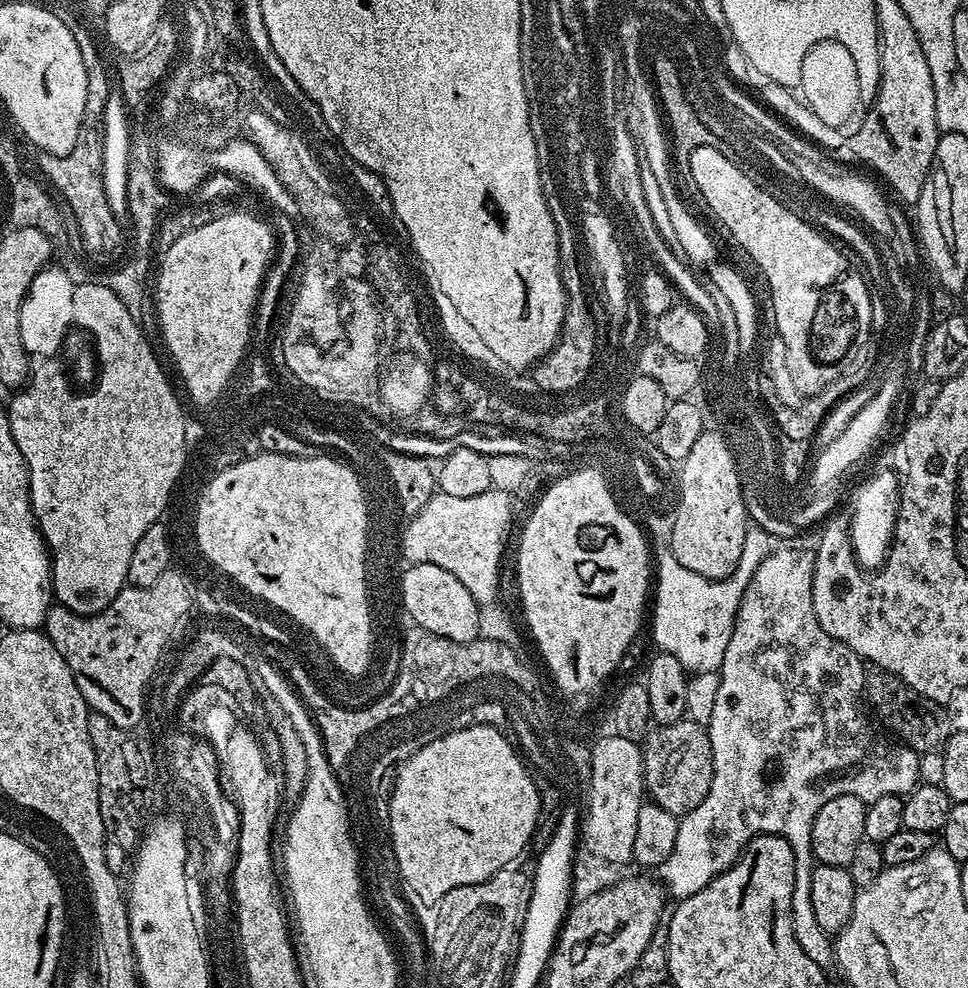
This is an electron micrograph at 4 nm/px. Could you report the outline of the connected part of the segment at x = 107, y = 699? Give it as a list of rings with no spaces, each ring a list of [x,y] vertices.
[[[169,570],[154,586],[126,586],[106,610],[93,616],[80,616],[53,603],[42,631],[54,642],[58,654],[66,658],[66,666],[70,666],[89,709],[110,718],[114,726],[132,730],[144,716],[144,691],[149,691],[156,671],[157,652],[169,647],[172,631],[191,608],[193,595],[186,588],[183,574]]]

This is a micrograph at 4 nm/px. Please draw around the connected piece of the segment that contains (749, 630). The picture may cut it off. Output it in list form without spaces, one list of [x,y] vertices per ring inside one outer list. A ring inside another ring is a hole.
[[[779,548],[769,552],[758,570],[754,570],[742,594],[734,630],[730,634],[730,646],[726,646],[726,658],[720,667],[718,698],[714,701],[714,714],[710,714],[710,722],[706,725],[712,747],[710,790],[701,804],[679,817],[674,850],[670,850],[670,858],[666,858],[666,862],[658,865],[658,876],[669,897],[693,896],[711,880],[721,876],[739,858],[742,846],[755,836],[786,838],[794,850],[796,863],[792,899],[794,938],[798,938],[798,946],[802,946],[813,962],[828,970],[834,964],[834,944],[829,933],[818,926],[818,918],[814,918],[814,906],[810,902],[814,818],[830,798],[838,798],[842,794],[857,796],[866,802],[883,796],[907,796],[921,783],[921,757],[910,747],[887,744],[868,725],[869,717],[862,707],[865,661],[841,640],[830,638],[830,634],[822,630],[818,614],[814,614],[813,553],[804,548]],[[771,760],[776,760],[776,777],[772,784],[768,784],[764,771]]]

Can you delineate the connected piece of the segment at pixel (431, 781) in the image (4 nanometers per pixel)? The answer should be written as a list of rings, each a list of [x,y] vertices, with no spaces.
[[[487,723],[474,725],[472,729],[467,729],[461,734],[448,737],[438,744],[432,745],[428,751],[421,752],[416,760],[408,764],[401,776],[400,786],[397,788],[396,801],[393,805],[393,832],[396,832],[396,839],[393,841],[393,852],[397,858],[397,866],[400,868],[400,878],[402,882],[410,882],[414,886],[411,895],[416,897],[422,894],[419,903],[424,906],[435,906],[450,890],[458,886],[470,886],[489,880],[495,872],[505,870],[524,852],[524,847],[528,844],[528,839],[532,836],[532,831],[536,828],[536,819],[542,812],[539,790],[532,778],[532,773],[526,767],[521,753],[514,747],[513,741],[503,736],[498,729],[492,728]]]

